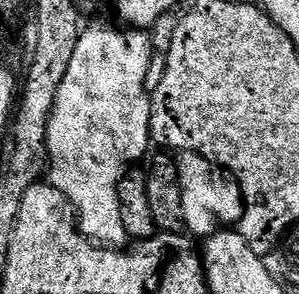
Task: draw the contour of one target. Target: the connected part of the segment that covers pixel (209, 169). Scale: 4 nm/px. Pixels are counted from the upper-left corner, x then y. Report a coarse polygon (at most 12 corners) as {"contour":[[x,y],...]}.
{"contour":[[180,151],[186,231],[238,225],[243,195],[234,176]]}

